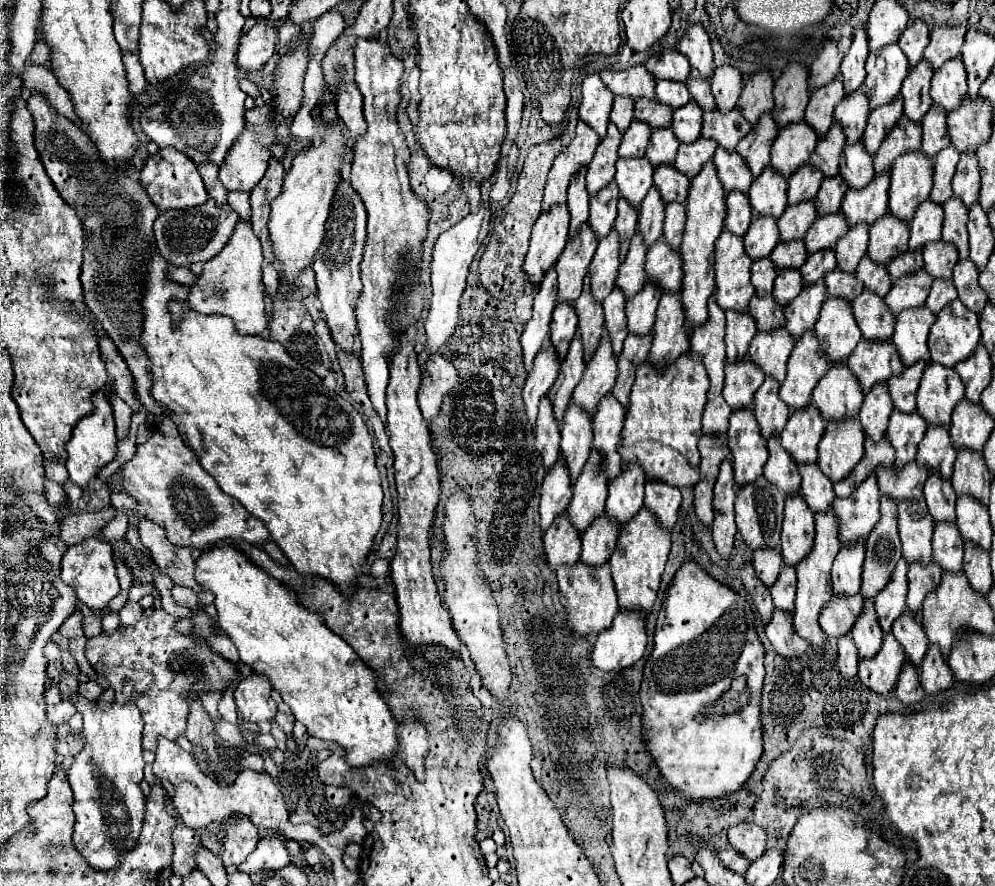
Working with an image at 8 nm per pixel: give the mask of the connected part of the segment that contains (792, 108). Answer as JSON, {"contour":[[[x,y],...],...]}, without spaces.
{"contour":[[[789,63],[783,69],[783,75],[775,81],[773,117],[777,119],[779,129],[783,129],[787,123],[803,119],[805,107],[809,103],[807,77],[809,77],[809,69],[805,65]]]}

